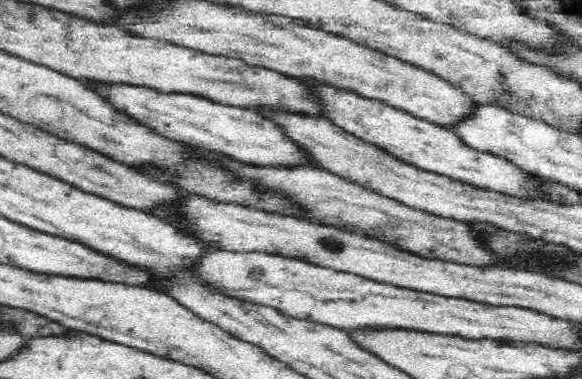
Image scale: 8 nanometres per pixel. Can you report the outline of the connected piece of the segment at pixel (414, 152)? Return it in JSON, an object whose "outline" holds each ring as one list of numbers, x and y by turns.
{"outline":[[311,78,300,79,310,83,314,91,318,91,318,97,322,97,326,118,334,121,334,124,346,132,383,148,384,151,398,157,404,163,412,164,412,167,434,175,448,176,448,179,475,187,480,191,492,191,524,201,545,201,550,204,564,205,564,201,551,201,542,177,523,170,508,160,508,157,481,152,480,149,470,147,462,137,450,129,420,120,412,114,397,110,383,102,361,98]]}

